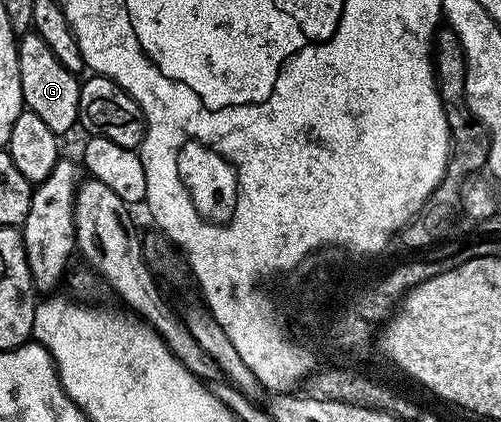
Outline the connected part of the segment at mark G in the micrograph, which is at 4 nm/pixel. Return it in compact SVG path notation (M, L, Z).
M32 31L20 34L17 43L17 58L19 59L19 87L21 88L21 100L28 112L39 115L47 127L58 135L64 135L72 125L78 124L79 95L81 94L81 81L78 74L67 71L51 47L43 43L43 39Z

